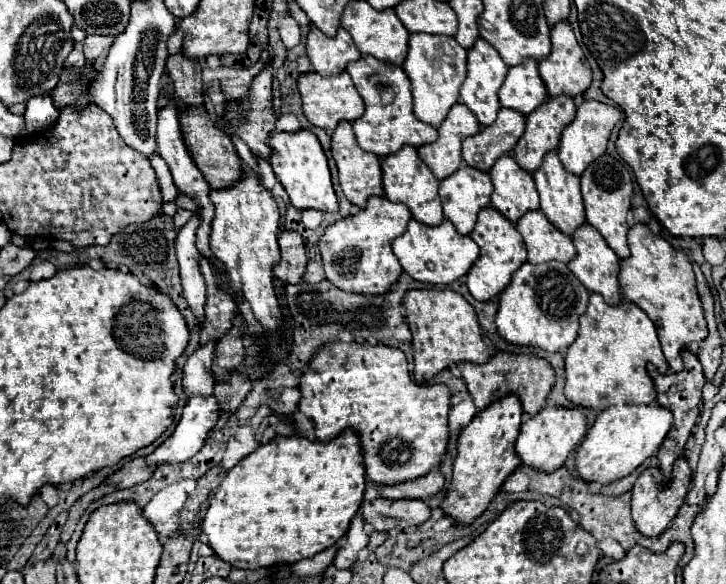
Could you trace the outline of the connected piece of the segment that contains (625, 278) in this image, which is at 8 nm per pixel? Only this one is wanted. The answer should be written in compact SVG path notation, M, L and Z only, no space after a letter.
M640 222L628 230L628 246L630 256L626 260L620 260L620 288L624 292L624 298L638 304L654 322L662 352L670 368L678 372L684 368L680 358L682 348L694 348L694 344L704 340L708 334L702 304L696 292L692 264L682 250L672 248L666 240L662 240L662 236L650 232L650 228Z

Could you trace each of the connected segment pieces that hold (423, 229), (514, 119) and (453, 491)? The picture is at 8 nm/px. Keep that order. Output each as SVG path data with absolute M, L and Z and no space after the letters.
M412 218L408 222L406 232L392 242L392 250L398 256L404 272L408 272L414 280L428 282L428 284L450 284L462 278L480 254L478 244L470 236L460 234L448 218L438 226L418 224Z
M500 108L498 118L490 126L482 126L478 134L462 142L462 156L468 166L490 170L504 152L510 152L524 132L524 116L520 112Z
M508 394L490 404L486 410L480 410L460 432L452 482L446 492L446 500L442 502L444 512L458 524L472 524L500 492L506 476L518 468L520 460L514 452L514 440L520 432L522 412L520 398L516 394Z

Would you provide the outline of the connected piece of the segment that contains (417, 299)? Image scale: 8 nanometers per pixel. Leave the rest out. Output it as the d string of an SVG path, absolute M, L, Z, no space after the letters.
M408 290L404 294L406 320L412 330L414 348L414 380L428 382L436 372L448 368L452 362L486 362L490 358L488 348L482 342L480 324L474 308L466 298L454 290Z

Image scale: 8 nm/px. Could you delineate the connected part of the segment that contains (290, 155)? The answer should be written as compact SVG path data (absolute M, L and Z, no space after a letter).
M300 130L294 134L288 132L274 132L270 138L270 146L274 148L274 154L270 156L272 170L278 178L278 182L284 186L284 190L290 196L290 204L298 210L320 210L320 212L336 212L338 210L338 198L332 188L330 168L326 154L318 142L318 138L308 132Z

